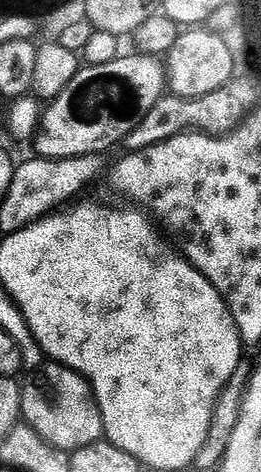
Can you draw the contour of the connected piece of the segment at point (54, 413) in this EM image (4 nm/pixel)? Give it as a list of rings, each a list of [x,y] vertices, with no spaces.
[[[43,361],[27,375],[30,376],[20,383],[21,418],[25,426],[40,433],[40,437],[44,437],[48,445],[62,451],[74,452],[103,438],[102,414],[98,402],[94,400],[94,391],[84,376],[53,361]]]

